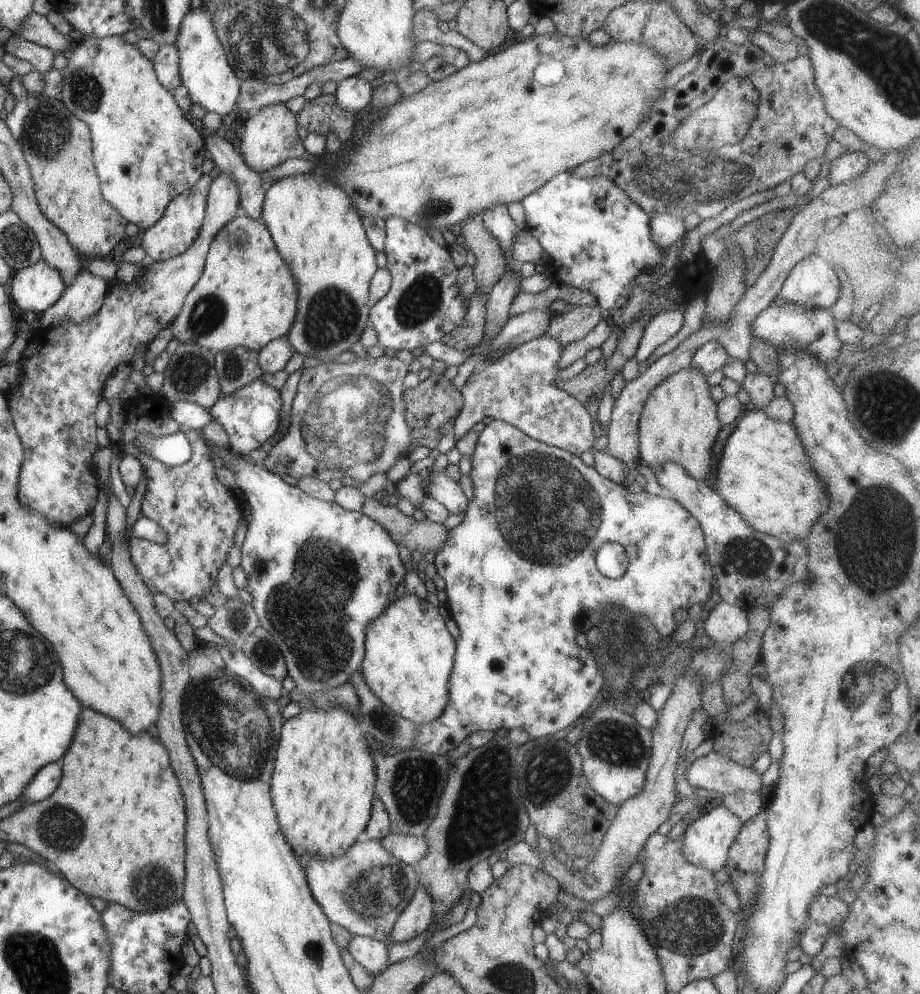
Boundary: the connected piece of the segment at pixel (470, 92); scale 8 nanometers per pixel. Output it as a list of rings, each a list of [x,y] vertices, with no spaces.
[[[557,31],[544,36],[535,35],[533,38],[526,39],[525,42],[518,42],[518,44],[504,48],[498,54],[489,54],[481,62],[471,63],[465,68],[458,69],[455,74],[430,83],[413,96],[402,97],[402,100],[392,106],[380,122],[374,122],[371,125],[372,132],[370,132],[370,127],[365,129],[358,144],[344,158],[342,168],[338,168],[334,172],[334,177],[328,178],[328,180],[332,180],[336,187],[340,186],[344,190],[344,195],[348,196],[360,216],[381,218],[384,221],[386,218],[396,216],[426,232],[430,229],[446,231],[457,224],[462,226],[469,219],[475,218],[477,215],[481,216],[487,209],[522,201],[560,172],[576,169],[580,164],[616,148],[625,137],[636,131],[637,126],[646,117],[649,117],[649,110],[653,108],[664,92],[664,88],[661,88],[662,80],[668,69],[661,62],[661,55],[635,43],[610,42],[604,46],[592,46],[588,39],[569,38]]]

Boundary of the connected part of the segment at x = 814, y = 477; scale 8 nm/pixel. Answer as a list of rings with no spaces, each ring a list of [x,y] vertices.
[[[750,410],[738,422],[737,428],[728,438],[721,460],[719,460],[717,492],[744,517],[752,529],[775,537],[783,542],[806,539],[810,528],[819,522],[822,514],[828,510],[831,497],[827,484],[812,469],[811,459],[800,439],[793,422],[781,422],[770,419],[763,410]]]

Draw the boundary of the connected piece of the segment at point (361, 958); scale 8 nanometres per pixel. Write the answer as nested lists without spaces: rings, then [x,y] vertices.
[[[354,935],[347,950],[350,955],[366,970],[375,976],[387,968],[387,944],[365,935]]]

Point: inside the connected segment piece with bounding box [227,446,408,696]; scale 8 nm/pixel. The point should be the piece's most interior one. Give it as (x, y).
(319, 575)

